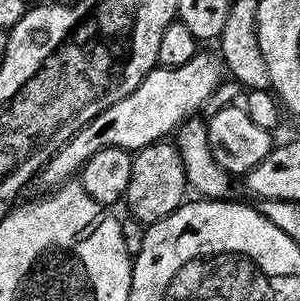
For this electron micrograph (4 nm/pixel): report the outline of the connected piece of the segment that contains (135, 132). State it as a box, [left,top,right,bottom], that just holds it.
[37,50,221,184]

